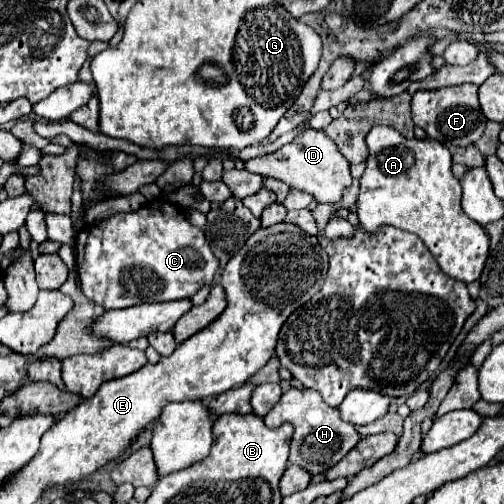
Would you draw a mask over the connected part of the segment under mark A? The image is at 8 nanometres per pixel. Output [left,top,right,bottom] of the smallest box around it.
[356,126,488,284]

